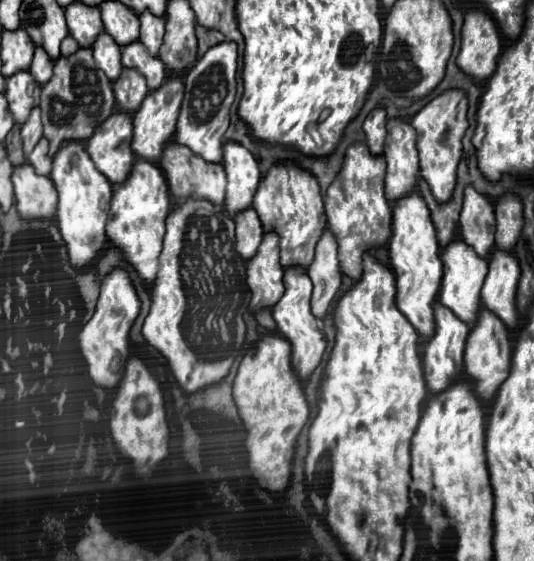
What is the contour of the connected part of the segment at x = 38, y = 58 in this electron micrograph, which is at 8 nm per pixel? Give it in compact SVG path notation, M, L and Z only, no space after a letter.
M36 47L34 49L34 59L32 59L32 65L30 65L32 77L40 85L44 85L52 77L52 69L54 69L54 63L52 63L52 59L48 59L48 55L44 55L44 47Z

